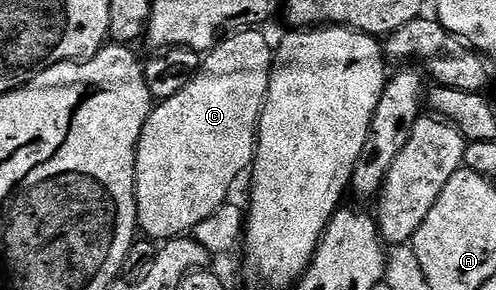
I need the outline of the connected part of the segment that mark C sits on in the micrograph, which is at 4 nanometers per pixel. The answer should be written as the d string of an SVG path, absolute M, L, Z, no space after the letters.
M240 30L219 41L210 52L202 57L198 71L192 75L188 84L179 94L174 94L168 100L156 103L151 109L151 116L145 122L143 133L139 139L139 147L135 149L135 201L137 202L137 228L144 237L156 242L174 240L177 236L194 233L197 222L205 222L213 210L228 203L231 187L239 175L250 169L255 159L255 142L259 134L259 116L263 113L263 103L271 81L271 66L273 63L273 44L270 44L259 30Z

